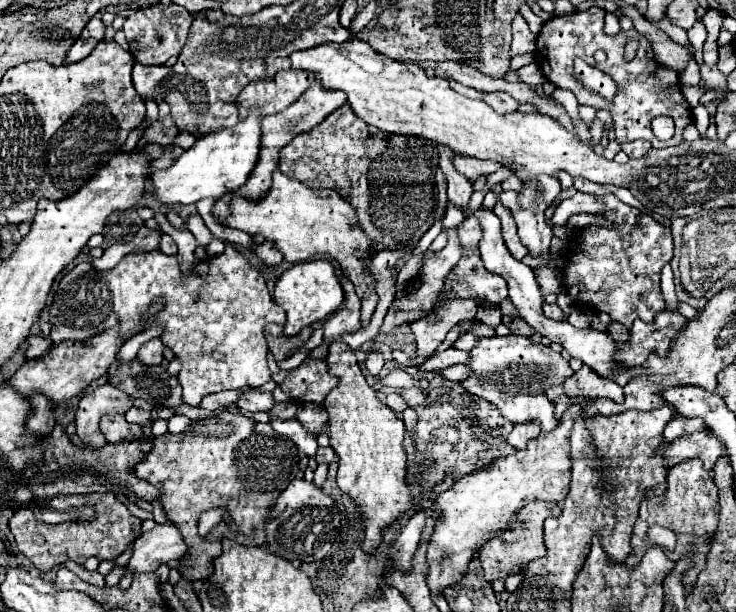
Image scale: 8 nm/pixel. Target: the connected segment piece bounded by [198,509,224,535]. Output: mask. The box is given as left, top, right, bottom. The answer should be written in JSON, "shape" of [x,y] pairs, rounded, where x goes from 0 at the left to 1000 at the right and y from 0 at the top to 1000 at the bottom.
{"shape":[[[288,832],[288,835],[280,835],[274,845],[272,845],[272,874],[280,874],[291,858],[296,858],[296,851],[302,851],[302,842],[304,835],[296,835],[296,832]]]}

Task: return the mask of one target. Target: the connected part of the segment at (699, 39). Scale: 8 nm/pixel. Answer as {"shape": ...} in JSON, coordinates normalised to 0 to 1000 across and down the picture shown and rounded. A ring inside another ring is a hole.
{"shape":[[[948,33],[935,51],[935,64],[943,77],[946,100],[955,103],[955,75],[961,62],[961,51],[952,33]]]}

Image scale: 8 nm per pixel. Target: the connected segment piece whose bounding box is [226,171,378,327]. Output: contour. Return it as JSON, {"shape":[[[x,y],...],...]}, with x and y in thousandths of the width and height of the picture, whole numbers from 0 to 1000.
{"shape":[[[372,279],[372,299],[361,322],[353,328],[318,322],[313,342],[315,351],[307,361],[310,371],[372,394],[394,430],[421,426],[429,417],[448,417],[457,423],[473,456],[484,466],[484,479],[492,485],[492,534],[500,531],[514,498],[514,482],[505,466],[497,466],[497,440],[511,413],[505,391],[500,391],[500,384],[489,374],[484,345],[470,325],[465,325],[454,309],[421,309],[402,292],[389,289],[383,279]]]}

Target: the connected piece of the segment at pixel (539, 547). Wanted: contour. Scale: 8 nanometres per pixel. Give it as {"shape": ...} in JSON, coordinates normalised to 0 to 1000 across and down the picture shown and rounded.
{"shape":[[[726,819],[717,822],[707,838],[701,855],[682,868],[679,874],[674,874],[671,881],[666,881],[666,887],[660,887],[655,894],[655,907],[652,907],[652,920],[658,930],[658,943],[663,953],[674,949],[674,946],[688,946],[696,936],[712,936],[717,920],[739,910],[742,907],[742,894],[739,894],[739,881],[736,881],[736,858],[742,845],[758,845],[761,842],[761,828],[755,828],[753,822],[745,819]]]}

